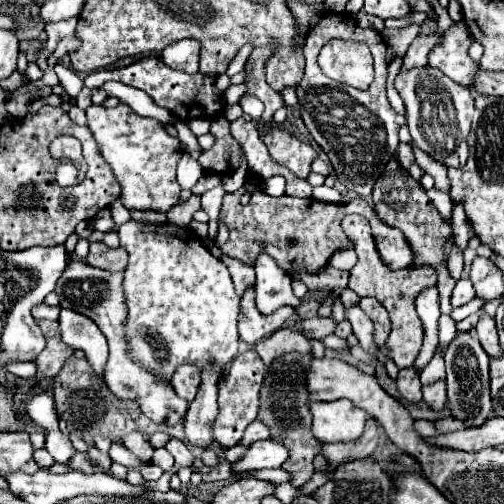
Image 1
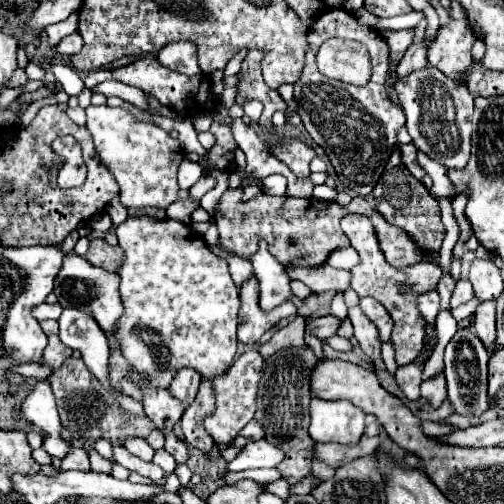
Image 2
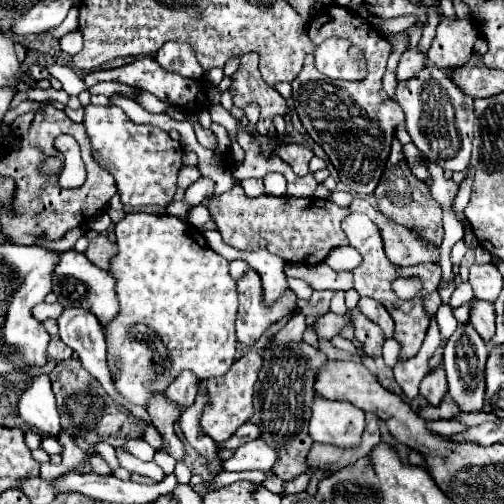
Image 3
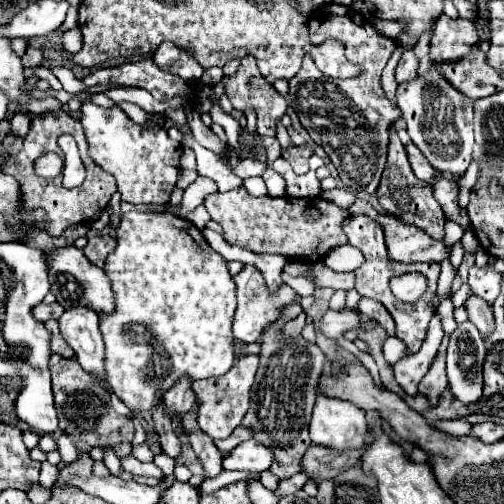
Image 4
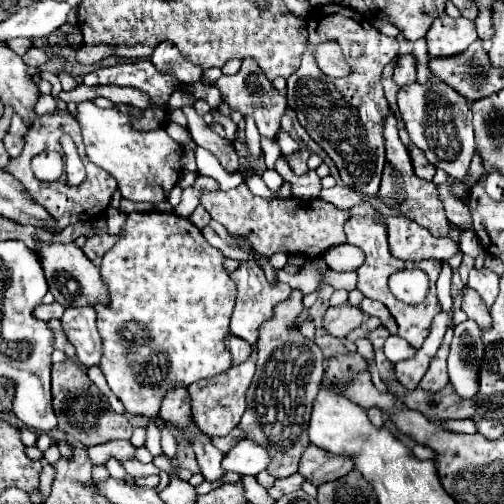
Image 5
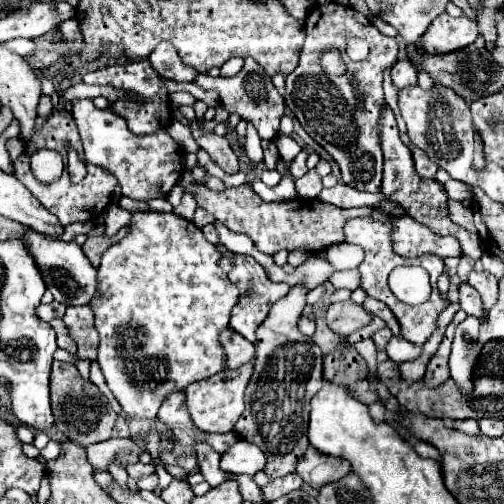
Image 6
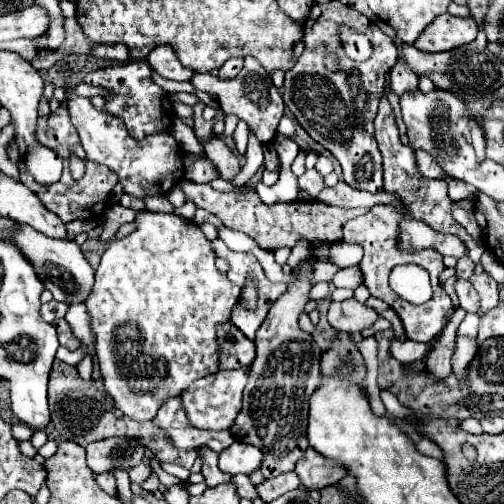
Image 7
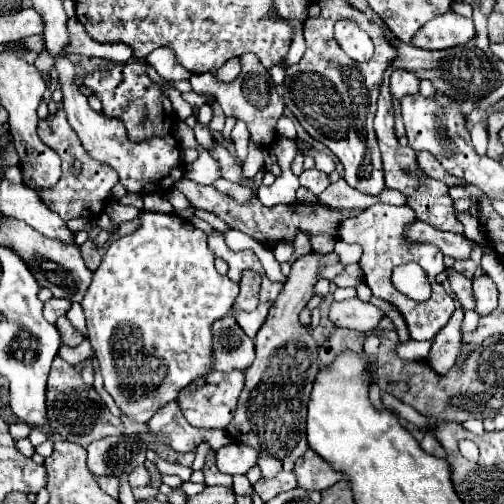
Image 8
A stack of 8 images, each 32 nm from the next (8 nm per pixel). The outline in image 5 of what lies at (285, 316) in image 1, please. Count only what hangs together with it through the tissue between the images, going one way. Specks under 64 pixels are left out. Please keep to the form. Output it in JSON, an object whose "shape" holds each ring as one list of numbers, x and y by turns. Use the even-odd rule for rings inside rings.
{"shape":[[248,260,248,262,238,262,240,266,230,272,230,278,232,282,238,286,238,300,236,300,236,306,234,306,234,314,232,314,232,324,230,324,230,330,232,334,248,340,250,344,256,342,256,336,258,336,258,328,262,322,266,322,270,316,272,316,272,308,280,302,280,300,286,300,292,292,292,288,288,284,270,284,264,276,264,270,258,266,256,260]]}

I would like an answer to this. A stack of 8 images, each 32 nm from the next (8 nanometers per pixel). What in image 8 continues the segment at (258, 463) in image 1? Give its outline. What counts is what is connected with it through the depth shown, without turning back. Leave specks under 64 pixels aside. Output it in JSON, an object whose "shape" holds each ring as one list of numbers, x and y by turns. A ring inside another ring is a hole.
{"shape":[[226,444,214,452,216,466,220,472,236,476,246,474,256,464,256,450,246,448,244,444]]}

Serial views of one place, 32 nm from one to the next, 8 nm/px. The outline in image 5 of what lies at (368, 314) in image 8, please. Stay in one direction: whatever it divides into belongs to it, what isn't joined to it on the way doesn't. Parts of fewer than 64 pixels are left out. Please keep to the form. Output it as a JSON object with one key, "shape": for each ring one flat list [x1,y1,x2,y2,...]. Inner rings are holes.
{"shape":[[344,302,342,306,330,306,324,316,324,328,338,338,346,338,348,332,356,330,368,320,368,316,362,312,360,306,352,306,350,302]]}

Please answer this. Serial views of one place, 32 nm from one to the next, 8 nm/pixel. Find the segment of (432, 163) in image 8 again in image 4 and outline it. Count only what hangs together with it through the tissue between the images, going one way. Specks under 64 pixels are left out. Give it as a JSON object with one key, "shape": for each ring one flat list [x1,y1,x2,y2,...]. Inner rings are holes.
{"shape":[[412,142,406,145,405,149,416,178,430,182,434,178,434,168,428,164,428,160,426,160,422,152]]}

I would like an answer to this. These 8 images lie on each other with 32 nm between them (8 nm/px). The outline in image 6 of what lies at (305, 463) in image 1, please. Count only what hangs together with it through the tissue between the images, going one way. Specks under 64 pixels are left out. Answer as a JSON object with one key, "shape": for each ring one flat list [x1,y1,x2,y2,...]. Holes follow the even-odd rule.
{"shape":[[296,284,290,288,290,292,280,298,268,318,260,324,260,328,256,330,256,362,254,362,254,374,246,386,246,394,244,394,244,402,246,408,240,416,240,420,234,426,234,434,242,440,248,440,252,444,256,444,258,448,262,448,262,452,266,454,266,466,264,472,270,478,278,478,278,476,286,476,290,472,294,472,296,462,300,460,300,456,306,452,308,444,308,412,310,412,310,398,322,388,322,350,318,348,318,344,312,342,312,338,304,336,298,330,298,318,306,306,306,294,308,290,302,284]]}

